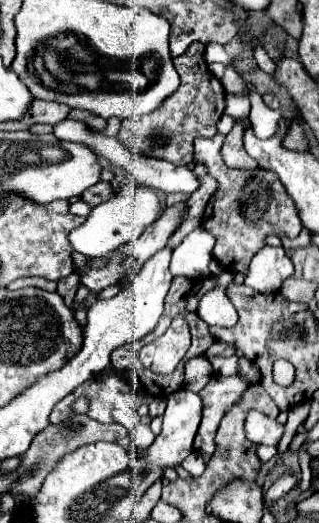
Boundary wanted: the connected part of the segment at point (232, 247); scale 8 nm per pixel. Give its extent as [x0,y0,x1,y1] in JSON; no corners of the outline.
[195,133,301,273]

